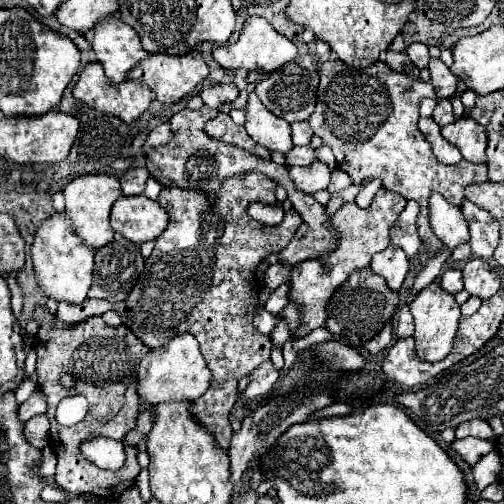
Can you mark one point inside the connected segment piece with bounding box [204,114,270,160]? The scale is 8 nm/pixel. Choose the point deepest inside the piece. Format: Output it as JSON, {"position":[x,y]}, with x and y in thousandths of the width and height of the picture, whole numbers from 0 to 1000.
{"position":[440,254]}

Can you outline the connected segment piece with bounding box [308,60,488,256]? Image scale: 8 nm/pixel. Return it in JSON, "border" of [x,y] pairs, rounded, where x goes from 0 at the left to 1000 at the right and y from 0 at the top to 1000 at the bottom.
{"border":[[[651,119],[639,127],[635,135],[635,171],[631,171],[631,202],[627,202],[627,218],[615,230],[611,246],[623,258],[627,270],[635,270],[643,278],[643,286],[651,286],[667,310],[671,333],[683,337],[694,353],[698,365],[714,369],[722,357],[742,357],[754,353],[758,357],[758,373],[770,377],[786,377],[794,381],[802,393],[810,397],[825,397],[833,409],[833,425],[825,437],[829,448],[829,468],[841,480],[841,492],[849,500],[849,508],[865,508],[877,496],[877,480],[873,472],[857,460],[853,448],[853,433],[849,433],[849,393],[857,381],[877,385],[893,405],[901,409],[917,409],[921,397],[921,373],[933,365],[948,365],[948,361],[964,361],[968,345],[964,345],[964,325],[933,325],[925,317],[913,317],[909,325],[877,325],[861,302],[853,282],[833,266],[829,258],[829,210],[837,194],[865,194],[861,190],[861,175],[853,163],[837,163],[817,159],[806,147],[794,143],[774,143],[774,135],[766,135],[766,127],[746,123],[730,135],[687,135],[675,119]]]}

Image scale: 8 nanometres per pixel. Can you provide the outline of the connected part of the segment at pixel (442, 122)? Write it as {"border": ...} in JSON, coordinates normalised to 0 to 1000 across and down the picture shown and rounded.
{"border":[[[869,198],[869,210],[865,210],[857,234],[861,234],[861,242],[865,242],[869,250],[885,250],[885,246],[897,246],[897,242],[909,238],[909,230],[905,230],[901,218],[897,218],[893,198]]]}

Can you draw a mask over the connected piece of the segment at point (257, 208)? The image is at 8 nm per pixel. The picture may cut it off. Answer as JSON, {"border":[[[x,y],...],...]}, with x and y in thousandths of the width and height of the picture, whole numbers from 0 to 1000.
{"border":[[[496,405],[492,425],[496,425],[504,437],[512,437],[512,440],[520,440],[520,444],[532,444],[532,448],[548,448],[548,444],[556,444],[560,433],[563,433],[563,417],[560,417],[556,405],[548,405],[548,409]]]}

